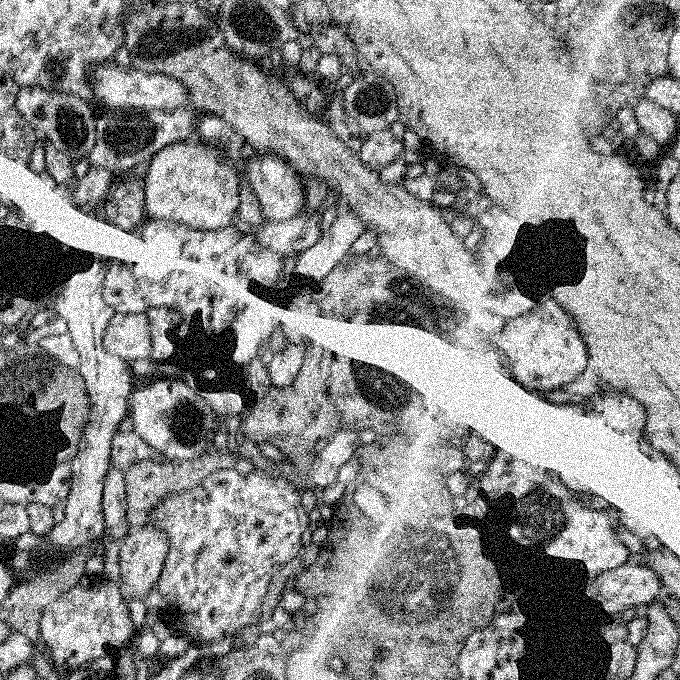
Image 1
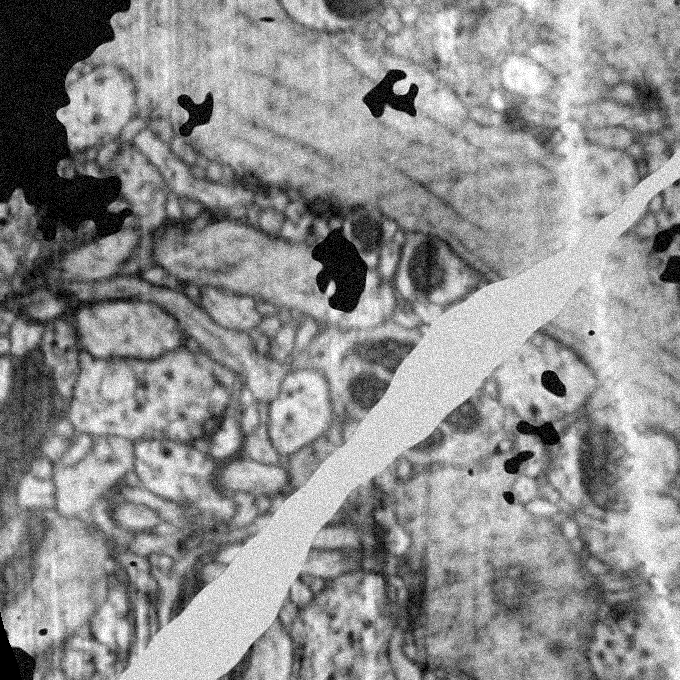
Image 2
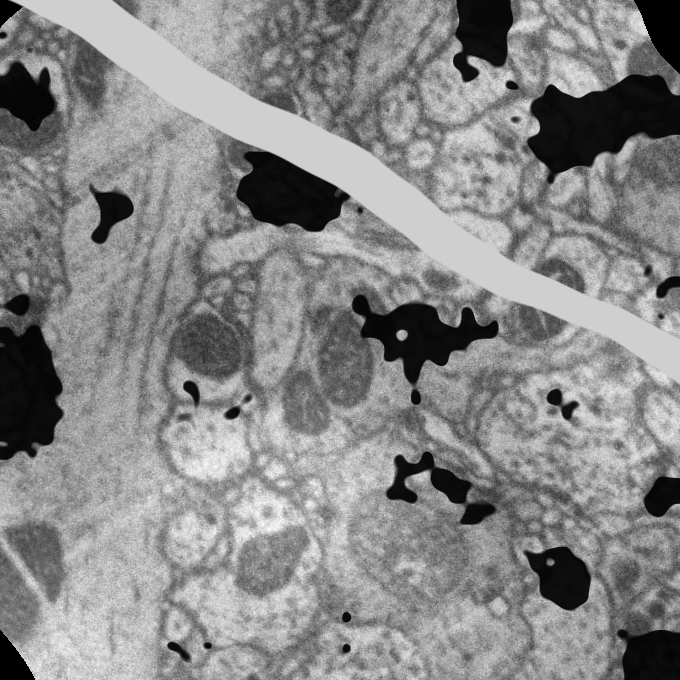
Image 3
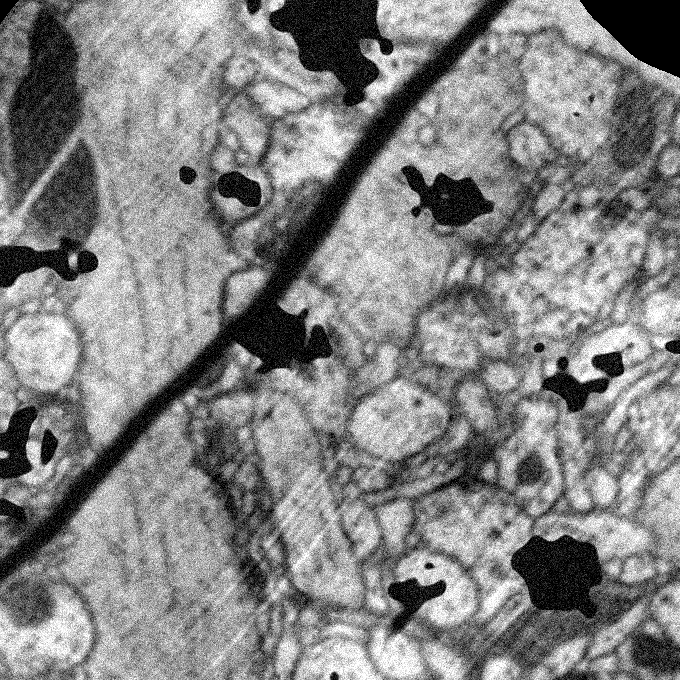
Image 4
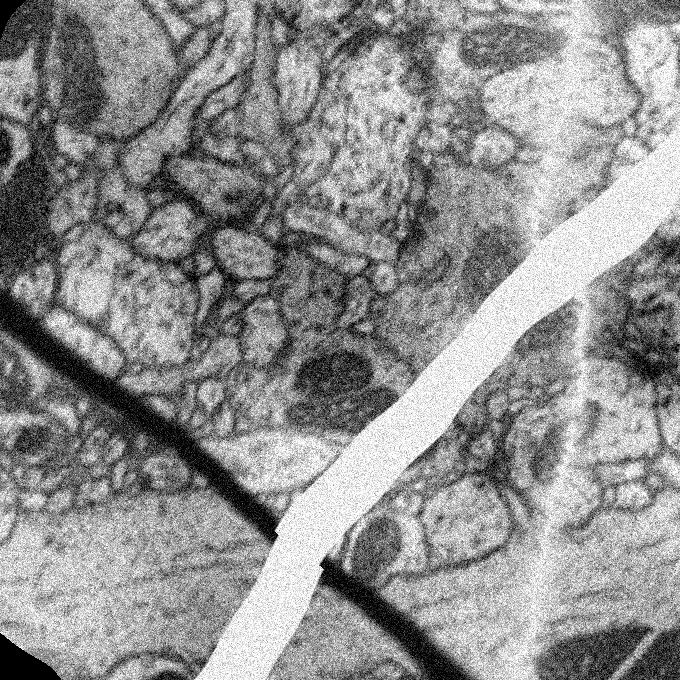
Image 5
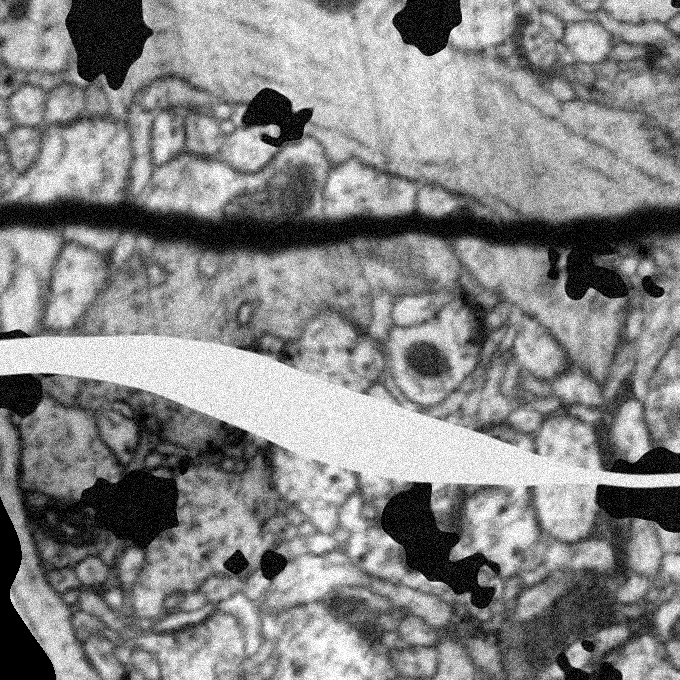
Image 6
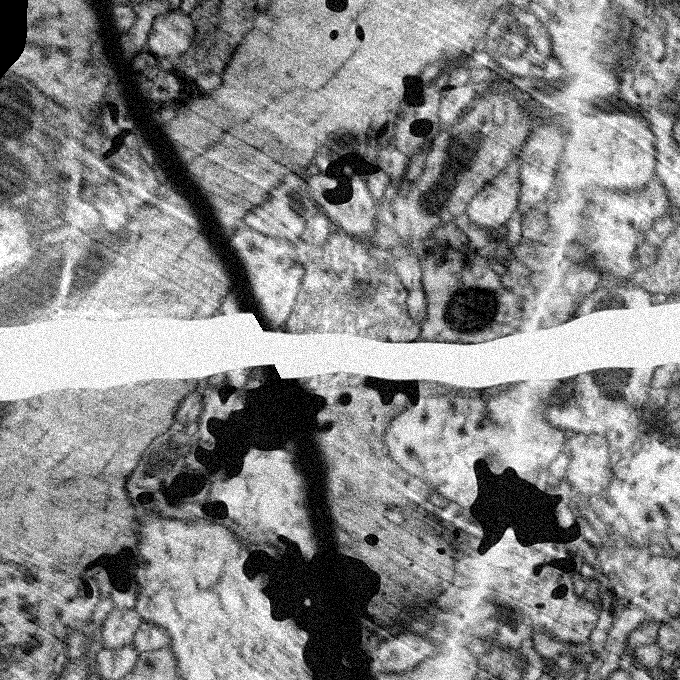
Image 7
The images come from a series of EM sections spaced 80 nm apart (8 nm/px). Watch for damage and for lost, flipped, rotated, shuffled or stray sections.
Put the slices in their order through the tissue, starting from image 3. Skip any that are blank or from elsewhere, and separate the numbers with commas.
3, 1, 5, 2, 4, 6, 7

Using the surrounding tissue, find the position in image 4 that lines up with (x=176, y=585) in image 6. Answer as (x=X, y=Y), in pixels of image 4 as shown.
(x=642, y=246)

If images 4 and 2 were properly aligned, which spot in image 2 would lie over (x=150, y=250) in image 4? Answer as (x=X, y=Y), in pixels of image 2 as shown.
(x=646, y=354)

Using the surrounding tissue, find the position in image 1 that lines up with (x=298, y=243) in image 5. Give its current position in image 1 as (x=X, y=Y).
(x=255, y=437)

